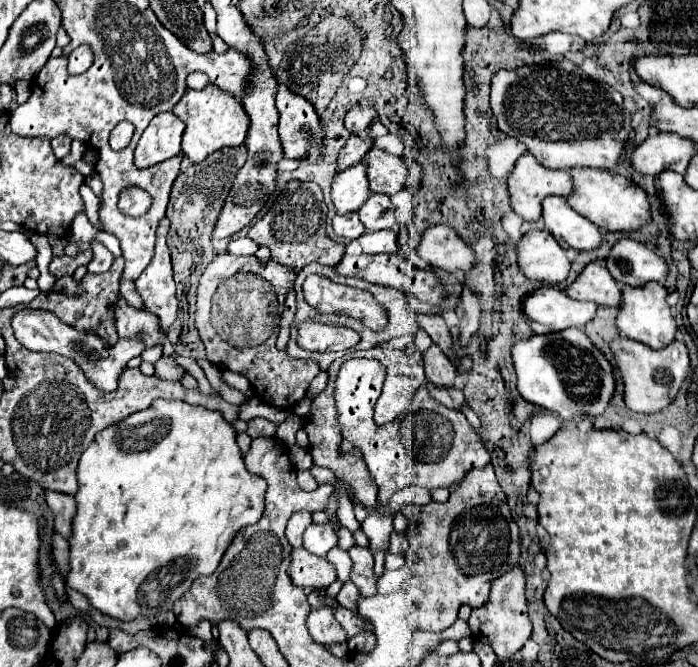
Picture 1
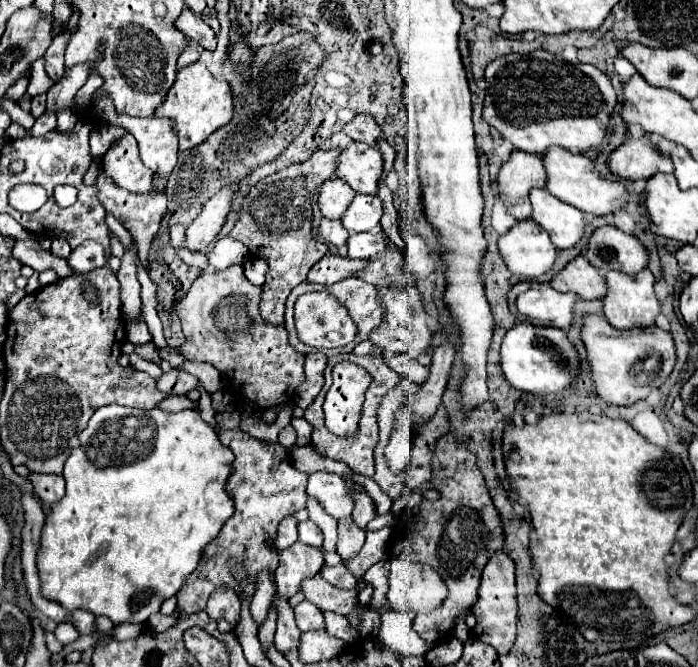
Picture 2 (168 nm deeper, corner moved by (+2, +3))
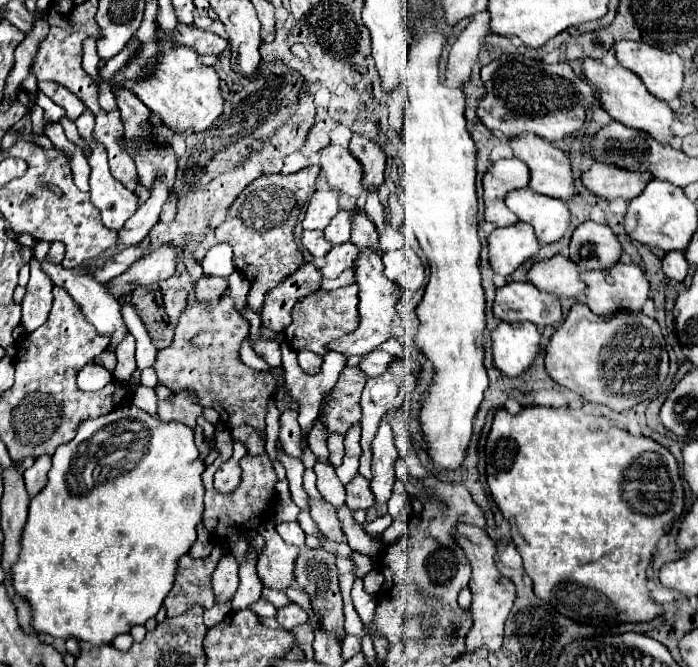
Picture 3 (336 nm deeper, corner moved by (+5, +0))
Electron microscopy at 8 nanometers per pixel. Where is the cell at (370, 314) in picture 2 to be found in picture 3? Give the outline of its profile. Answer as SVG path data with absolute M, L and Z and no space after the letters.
M350 284L332 292L314 292L310 296L306 296L304 300L300 300L294 308L292 308L292 324L284 330L288 344L294 350L310 350L316 352L318 356L324 356L326 350L324 346L336 338L340 338L342 334L354 332L358 328L360 316L358 316L358 286Z

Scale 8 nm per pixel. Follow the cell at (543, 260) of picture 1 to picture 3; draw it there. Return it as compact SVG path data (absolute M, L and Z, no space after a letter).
M524 222L512 226L494 228L488 236L488 262L496 274L512 274L526 258L536 254L540 248L534 228Z

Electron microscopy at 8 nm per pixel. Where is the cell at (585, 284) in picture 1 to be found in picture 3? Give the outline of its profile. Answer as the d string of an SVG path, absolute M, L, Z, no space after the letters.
M556 254L548 260L540 260L536 262L530 270L528 270L528 280L538 286L540 290L554 294L554 296L570 296L576 298L584 292L584 282L578 276L578 268L576 264L562 256Z

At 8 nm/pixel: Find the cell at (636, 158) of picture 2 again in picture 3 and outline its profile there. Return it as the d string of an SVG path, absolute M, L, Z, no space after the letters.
M596 162L588 172L582 174L582 184L598 198L612 202L616 198L632 200L652 180L648 172L630 172L616 166Z

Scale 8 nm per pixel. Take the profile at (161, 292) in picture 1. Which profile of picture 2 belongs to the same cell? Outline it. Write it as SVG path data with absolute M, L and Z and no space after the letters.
M103 173L97 177L97 189L99 189L99 201L103 203L103 207L113 213L117 219L123 217L125 223L129 223L129 231L137 237L137 247L139 247L139 259L143 263L143 267L149 271L149 251L151 251L151 241L159 231L159 223L167 211L167 197L163 193L145 193L145 195L135 195L129 193L121 187L115 187L115 183L111 183Z

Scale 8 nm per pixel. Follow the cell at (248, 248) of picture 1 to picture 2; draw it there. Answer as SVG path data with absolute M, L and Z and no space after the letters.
M221 237L215 241L211 263L215 269L227 269L233 263L243 263L247 259L247 247L241 247L241 241L235 241L231 237Z

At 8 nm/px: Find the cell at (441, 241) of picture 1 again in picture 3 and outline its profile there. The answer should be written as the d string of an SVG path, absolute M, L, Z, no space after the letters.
M408 246L382 254L384 276L394 280L402 290L416 292L424 284L424 266L416 252Z

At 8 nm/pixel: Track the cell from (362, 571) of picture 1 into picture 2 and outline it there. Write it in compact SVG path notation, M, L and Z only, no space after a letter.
M353 519L339 521L339 543L337 553L343 557L343 565L347 565L363 547L365 543L365 531L359 529Z

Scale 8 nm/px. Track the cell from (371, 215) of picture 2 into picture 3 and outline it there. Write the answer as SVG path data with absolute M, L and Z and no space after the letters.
M342 210L338 212L332 222L326 226L324 230L324 238L330 242L330 244L344 244L350 240L350 212Z

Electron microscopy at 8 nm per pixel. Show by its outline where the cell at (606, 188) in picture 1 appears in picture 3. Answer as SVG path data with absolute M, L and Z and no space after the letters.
M524 132L520 136L512 136L508 138L508 144L514 152L514 158L520 158L528 168L530 168L530 188L538 194L546 194L546 196L552 196L552 198L572 198L574 196L574 178L572 178L572 168L570 168L570 160L568 156L552 146L550 142L544 142L542 138L538 138L536 134L532 132Z

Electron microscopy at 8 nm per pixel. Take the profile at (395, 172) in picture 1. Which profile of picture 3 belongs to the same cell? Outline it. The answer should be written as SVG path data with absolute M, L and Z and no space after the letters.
M334 144L324 146L320 150L320 168L334 190L350 198L358 198L366 192L362 186L362 166L354 160L350 150Z

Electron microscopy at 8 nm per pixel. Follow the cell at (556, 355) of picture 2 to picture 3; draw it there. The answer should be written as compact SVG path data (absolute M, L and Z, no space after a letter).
M500 322L490 336L494 366L506 376L520 376L538 356L540 332L530 322Z

